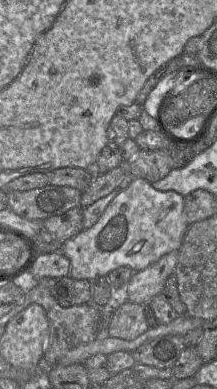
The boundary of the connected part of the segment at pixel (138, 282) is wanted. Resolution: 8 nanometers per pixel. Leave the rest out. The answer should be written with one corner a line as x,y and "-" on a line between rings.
179,250
171,251
146,269
134,272
128,281
128,301
148,305
155,296
161,294
167,279
174,274
178,258

